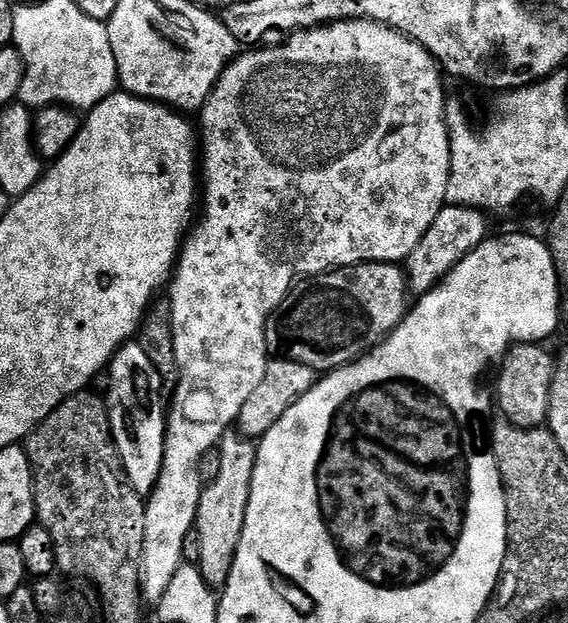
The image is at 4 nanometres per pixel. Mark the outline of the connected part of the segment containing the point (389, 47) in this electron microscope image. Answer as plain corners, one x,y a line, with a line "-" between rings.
347,19
341,23
329,23
327,27
312,27
309,31
289,34
285,39
288,40
281,47
264,45
237,55
222,73
204,107
198,112
198,151
202,156
202,218
183,240
180,258
176,261
174,278
170,284
174,353
180,373
166,411
162,473
156,482
156,488
147,498
144,509
146,529
140,562
140,590
145,600
153,605
159,604
168,594
174,581
174,573
178,573
185,562
186,537
196,526
198,505
206,486
200,476
202,457
216,449
220,440
229,434
231,427
228,426
231,423
233,426
239,420
242,405
246,405
248,398
254,394
254,388
262,382
262,377
266,377
270,362
268,320
273,313
284,304
284,298
301,281
359,263
399,264
407,260
408,255
414,253
414,245
418,245
418,241
426,237
426,229
434,225
434,217
438,217
438,213
446,205
446,185
450,181
450,137
444,116
446,79
434,56
401,31
369,19

